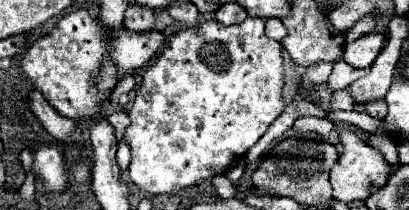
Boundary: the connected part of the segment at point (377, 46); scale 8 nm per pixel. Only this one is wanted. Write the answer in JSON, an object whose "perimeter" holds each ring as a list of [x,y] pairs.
{"perimeter":[[[366,34],[344,48],[344,62],[348,62],[356,70],[370,68],[370,64],[376,60],[384,46],[384,36],[382,34]]]}

